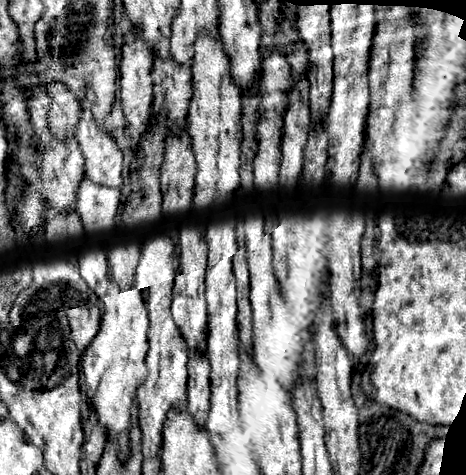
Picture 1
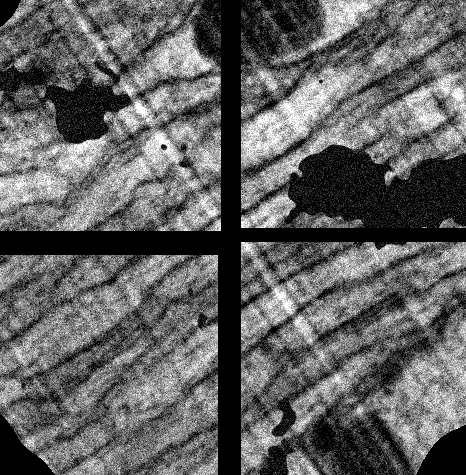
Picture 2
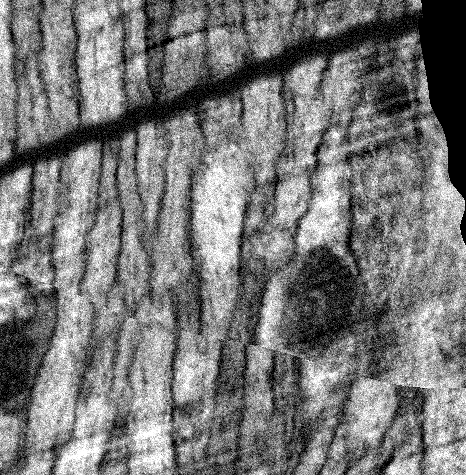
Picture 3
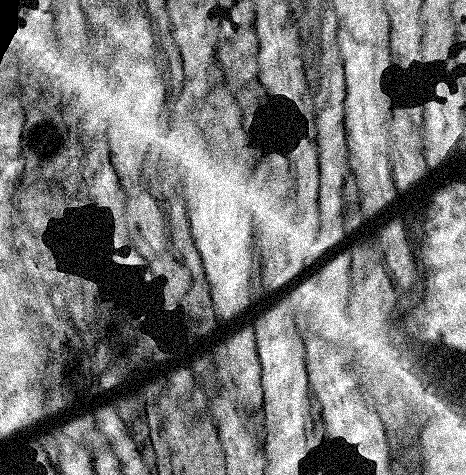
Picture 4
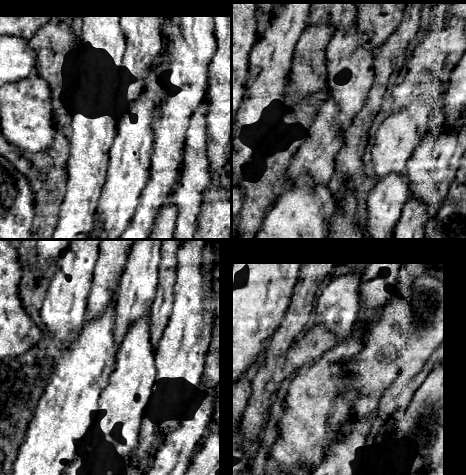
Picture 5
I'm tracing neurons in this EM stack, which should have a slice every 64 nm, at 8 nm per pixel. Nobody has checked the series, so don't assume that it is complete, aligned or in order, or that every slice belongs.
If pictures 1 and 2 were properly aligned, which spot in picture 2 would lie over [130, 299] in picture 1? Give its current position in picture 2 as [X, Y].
[282, 134]

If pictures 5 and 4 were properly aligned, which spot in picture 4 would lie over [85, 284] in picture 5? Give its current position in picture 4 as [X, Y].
[352, 256]

